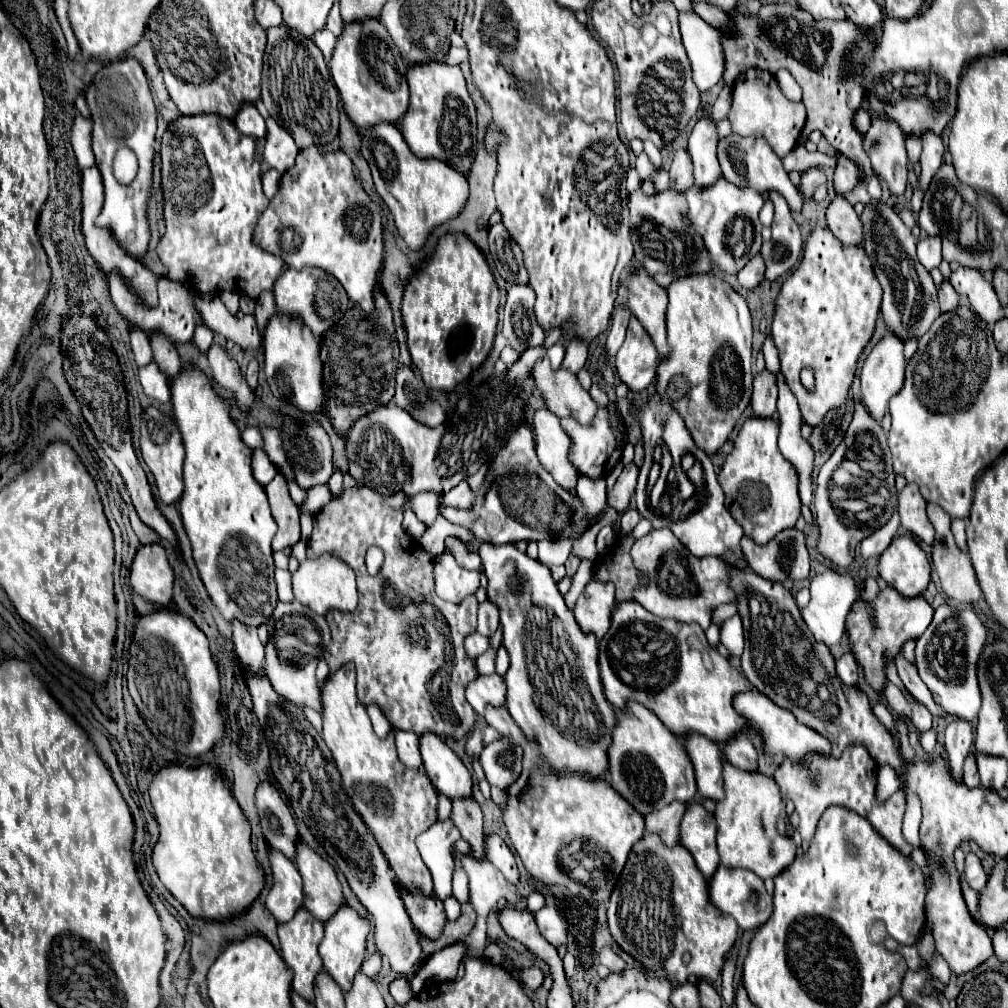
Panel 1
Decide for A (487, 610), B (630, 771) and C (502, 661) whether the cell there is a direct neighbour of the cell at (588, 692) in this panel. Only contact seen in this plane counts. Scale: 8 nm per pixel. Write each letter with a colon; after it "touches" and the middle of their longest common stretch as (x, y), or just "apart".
A: touches (498, 610)
B: touches (610, 742)
C: touches (508, 657)

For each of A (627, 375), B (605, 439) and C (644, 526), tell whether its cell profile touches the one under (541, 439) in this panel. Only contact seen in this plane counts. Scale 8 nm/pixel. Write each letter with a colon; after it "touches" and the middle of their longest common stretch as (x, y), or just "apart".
A: apart
B: touches (570, 447)
C: apart

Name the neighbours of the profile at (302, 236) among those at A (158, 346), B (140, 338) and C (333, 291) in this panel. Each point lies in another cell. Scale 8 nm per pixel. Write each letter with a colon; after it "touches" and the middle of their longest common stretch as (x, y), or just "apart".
A: apart
B: apart
C: touches (328, 273)

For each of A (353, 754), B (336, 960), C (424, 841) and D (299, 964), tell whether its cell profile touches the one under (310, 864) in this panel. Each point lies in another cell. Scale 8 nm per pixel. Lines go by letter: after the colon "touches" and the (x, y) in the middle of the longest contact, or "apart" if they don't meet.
A: apart
B: touches (333, 913)
C: apart
D: touches (312, 914)

